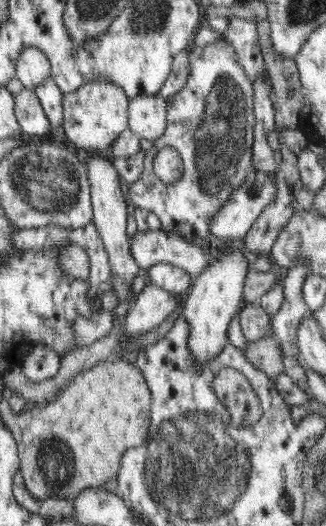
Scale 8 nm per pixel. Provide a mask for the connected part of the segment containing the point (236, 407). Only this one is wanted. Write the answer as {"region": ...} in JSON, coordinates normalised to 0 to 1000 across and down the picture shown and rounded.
{"region":[[[706,698],[675,702],[653,719],[647,736],[718,808],[773,808],[807,789],[810,779],[791,751],[733,703]]]}

